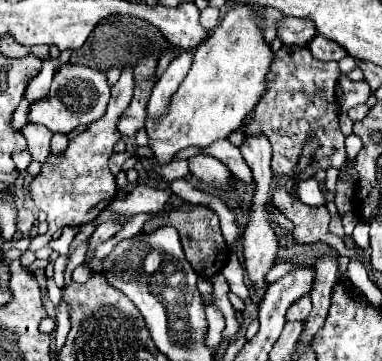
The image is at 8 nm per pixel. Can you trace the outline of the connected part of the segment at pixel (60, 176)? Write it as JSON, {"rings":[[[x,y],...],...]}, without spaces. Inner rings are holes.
{"rings":[[[127,64],[123,66],[117,84],[111,86],[111,100],[107,106],[107,114],[99,122],[91,124],[85,132],[75,136],[63,154],[51,154],[43,164],[41,174],[31,180],[31,198],[35,206],[47,214],[48,224],[48,231],[44,236],[36,236],[32,239],[29,246],[31,251],[36,252],[46,246],[52,240],[55,230],[59,228],[89,224],[117,196],[119,188],[115,184],[115,176],[111,174],[107,162],[113,154],[113,146],[121,140],[121,134],[117,130],[117,120],[127,110],[131,98],[133,98],[133,66]]]}

